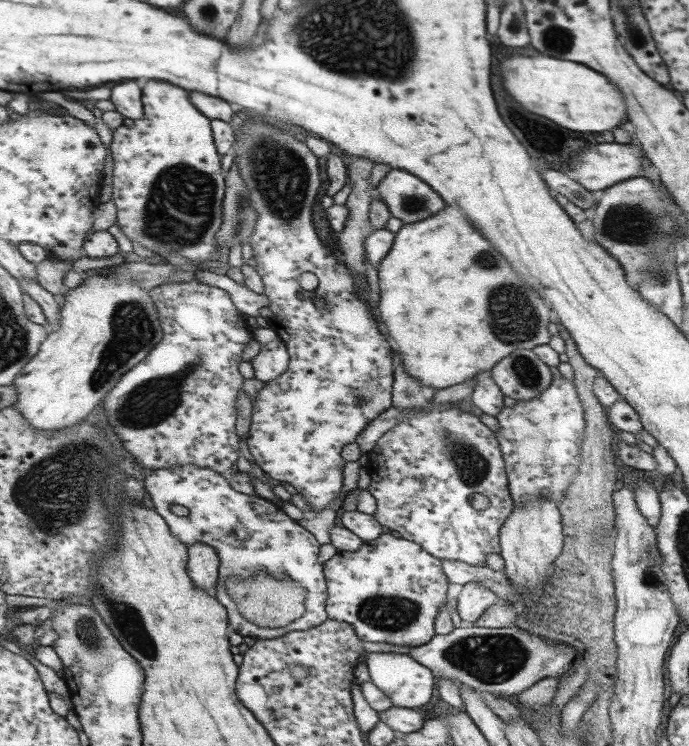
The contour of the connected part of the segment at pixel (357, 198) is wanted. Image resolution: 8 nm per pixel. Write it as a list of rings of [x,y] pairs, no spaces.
[[[358,157],[356,162],[352,162],[350,166],[347,167],[347,176],[350,177],[349,182],[351,182],[352,191],[345,205],[349,207],[350,218],[344,225],[344,228],[338,233],[340,252],[343,253],[343,260],[348,263],[348,267],[352,267],[353,274],[358,277],[358,280],[366,283],[366,266],[364,265],[365,247],[363,245],[366,238],[374,232],[371,227],[369,214],[370,203],[375,194],[375,190],[371,187],[371,182],[369,181],[375,163],[368,159],[369,158],[366,157]]]

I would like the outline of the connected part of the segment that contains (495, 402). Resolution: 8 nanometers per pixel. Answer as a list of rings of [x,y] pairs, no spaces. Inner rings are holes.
[[[490,371],[477,373],[474,377],[474,390],[472,391],[472,404],[475,404],[484,414],[496,416],[504,408],[505,394],[492,380]]]

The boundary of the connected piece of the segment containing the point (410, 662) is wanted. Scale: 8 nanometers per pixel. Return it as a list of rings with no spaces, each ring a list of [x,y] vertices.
[[[372,652],[367,658],[370,680],[393,702],[394,707],[418,708],[424,706],[434,694],[434,676],[429,667],[409,654]]]

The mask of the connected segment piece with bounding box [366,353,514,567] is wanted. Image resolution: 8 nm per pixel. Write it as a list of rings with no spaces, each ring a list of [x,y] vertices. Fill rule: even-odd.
[[[394,353],[396,381],[394,382],[393,405],[401,411],[408,410],[404,420],[396,422],[384,436],[376,441],[376,446],[367,452],[369,464],[366,467],[371,483],[368,491],[377,500],[373,514],[382,526],[396,530],[405,539],[421,543],[431,555],[441,560],[459,560],[472,566],[487,566],[488,554],[498,554],[499,532],[511,515],[512,499],[509,482],[506,482],[505,457],[498,448],[496,434],[484,426],[476,416],[460,412],[450,404],[434,401],[436,390],[418,380],[412,380],[406,372],[402,357]],[[470,494],[484,494],[490,503],[484,510],[476,510],[470,503]]]

